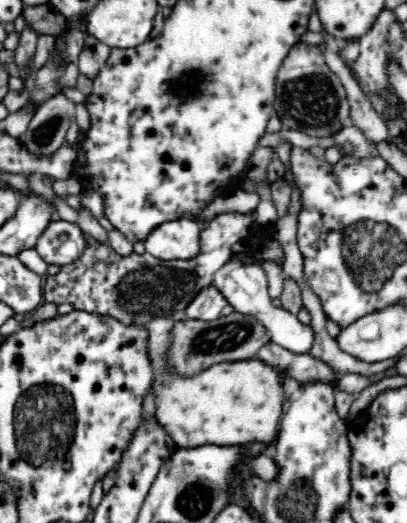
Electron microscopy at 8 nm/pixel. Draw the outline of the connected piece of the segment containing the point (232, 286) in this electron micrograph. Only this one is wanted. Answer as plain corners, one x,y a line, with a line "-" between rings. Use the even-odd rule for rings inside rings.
234,254
234,257
230,257
218,271
214,272
212,285
222,293
236,312
252,316
262,323
272,343
284,347
295,355
312,355
315,347
314,324
300,322
297,315
280,307
269,296
269,281
266,272
260,262
247,263

